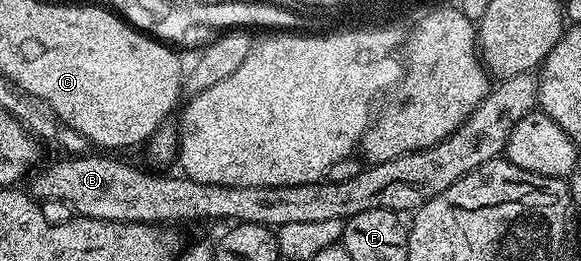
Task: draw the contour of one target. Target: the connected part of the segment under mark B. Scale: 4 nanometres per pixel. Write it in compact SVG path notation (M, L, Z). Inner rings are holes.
M532 73L499 80L481 106L477 106L449 138L389 162L364 166L361 174L349 178L349 182L324 178L317 184L301 186L213 186L182 174L154 176L118 160L115 154L75 154L63 158L67 160L44 163L30 177L29 191L40 202L69 202L72 213L80 216L126 224L141 222L171 226L176 223L174 220L231 220L227 222L266 224L277 230L289 226L289 222L322 222L328 218L346 222L351 216L365 214L365 210L410 213L429 202L429 198L441 194L441 190L449 190L449 186L453 186L457 178L469 174L469 170L477 170L477 166L496 159L506 149L507 135L513 126L521 122L525 114L536 111L538 95L539 85Z

